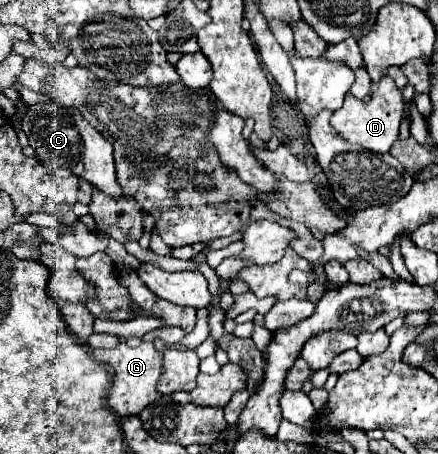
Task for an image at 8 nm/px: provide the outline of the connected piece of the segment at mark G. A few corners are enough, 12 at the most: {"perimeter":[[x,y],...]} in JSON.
{"perimeter":[[152,343],[96,349],[112,367],[108,409],[138,415],[160,399],[162,355]]}

